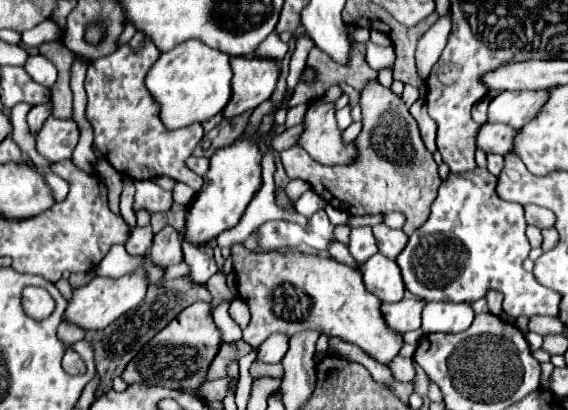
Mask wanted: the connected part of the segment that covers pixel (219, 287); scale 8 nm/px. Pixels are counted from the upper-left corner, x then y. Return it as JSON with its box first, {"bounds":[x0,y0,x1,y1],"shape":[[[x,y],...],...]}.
{"bounds":[205,271,235,311],"shape":[[[219,271],[217,275],[213,275],[213,277],[205,283],[205,287],[207,287],[207,291],[211,293],[211,309],[213,309],[213,311],[215,311],[215,307],[221,305],[223,301],[233,301],[233,299],[235,299],[233,293],[229,293],[229,287],[227,287],[225,277],[223,277],[221,271]]]}

